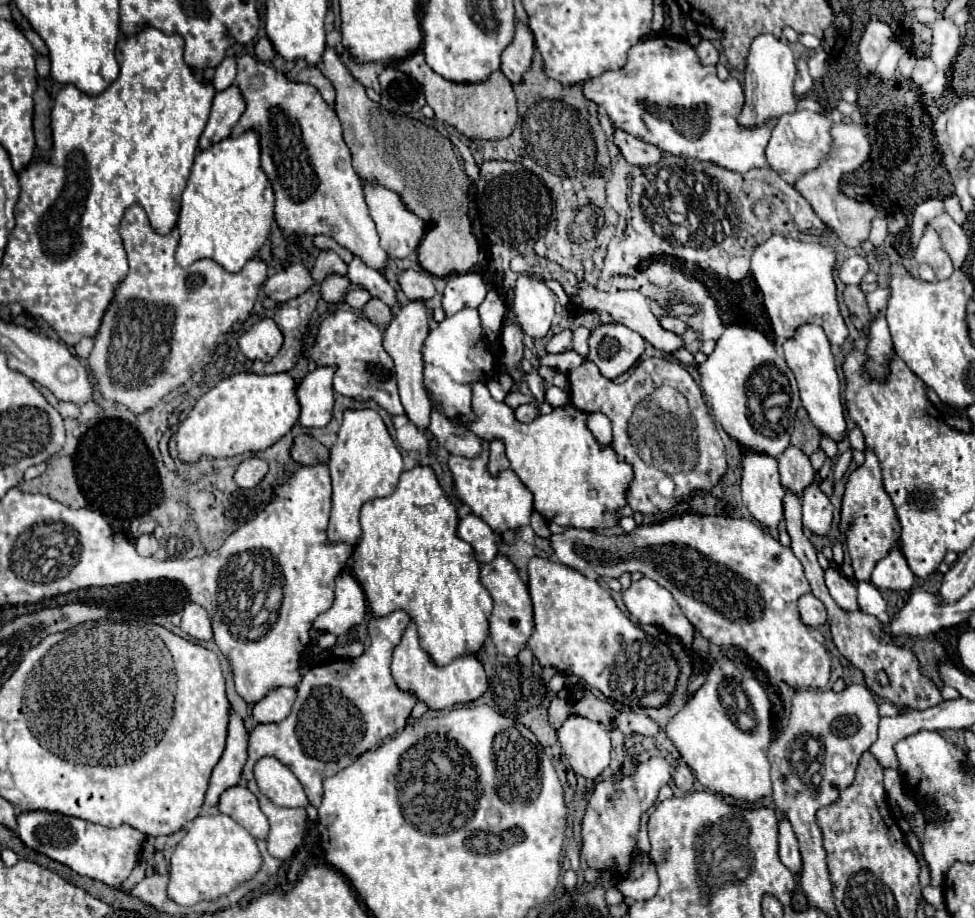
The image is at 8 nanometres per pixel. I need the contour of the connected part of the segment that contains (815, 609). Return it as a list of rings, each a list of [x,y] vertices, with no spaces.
[[[806,594],[798,600],[798,610],[800,610],[800,618],[804,624],[818,628],[822,624],[826,624],[826,610],[824,604],[814,596],[814,594]]]

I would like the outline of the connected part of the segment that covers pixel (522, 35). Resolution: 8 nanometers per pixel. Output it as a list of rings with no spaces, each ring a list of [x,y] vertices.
[[[516,20],[516,32],[510,46],[504,48],[500,60],[500,70],[506,74],[510,82],[520,82],[522,74],[530,68],[534,56],[534,38],[532,34],[526,34],[526,24],[522,20]]]

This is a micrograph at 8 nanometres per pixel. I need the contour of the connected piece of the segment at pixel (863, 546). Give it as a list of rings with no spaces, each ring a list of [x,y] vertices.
[[[866,452],[864,464],[858,466],[848,476],[838,528],[846,540],[856,580],[870,580],[870,574],[872,574],[876,562],[882,560],[892,550],[892,546],[896,546],[900,540],[900,522],[898,522],[898,516],[896,516],[890,496],[882,488],[880,464],[878,464],[878,458],[874,456],[874,452]]]

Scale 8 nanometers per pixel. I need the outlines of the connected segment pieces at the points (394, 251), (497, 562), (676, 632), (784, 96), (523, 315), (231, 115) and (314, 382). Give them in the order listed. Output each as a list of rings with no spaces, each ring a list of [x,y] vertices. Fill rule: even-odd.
[[[364,180],[364,198],[366,198],[366,204],[368,204],[370,216],[376,224],[376,230],[378,230],[378,236],[380,236],[380,246],[392,258],[406,258],[410,252],[414,252],[418,248],[418,242],[420,242],[422,232],[426,228],[426,222],[406,208],[400,194],[378,184],[376,180]]]
[[[496,556],[492,562],[482,564],[480,566],[480,580],[488,588],[492,600],[494,600],[494,608],[492,608],[492,614],[488,620],[490,622],[490,638],[494,640],[498,652],[514,658],[526,646],[526,640],[532,634],[532,626],[534,626],[528,588],[520,580],[516,566],[512,564],[512,560],[508,556]]]
[[[638,580],[622,594],[626,610],[640,624],[654,624],[666,630],[670,636],[678,638],[680,644],[692,650],[694,644],[694,626],[688,622],[684,612],[680,610],[674,596],[654,580]]]
[[[758,34],[748,48],[746,80],[744,80],[746,104],[738,122],[742,122],[744,126],[754,126],[768,118],[778,118],[786,112],[794,112],[798,102],[792,90],[794,76],[796,76],[796,66],[794,66],[794,54],[792,48],[788,46],[788,40],[776,38],[774,34]]]
[[[522,274],[514,288],[514,312],[522,332],[542,340],[554,320],[556,294],[538,278]]]
[[[232,84],[226,90],[216,92],[208,124],[200,136],[200,148],[208,148],[214,142],[220,142],[226,136],[230,136],[232,126],[236,126],[242,112],[244,112],[244,96],[240,94],[238,86]]]
[[[318,366],[300,380],[298,402],[302,412],[298,422],[302,426],[316,428],[326,426],[330,422],[334,406],[334,390],[332,390],[334,372],[336,366]]]

